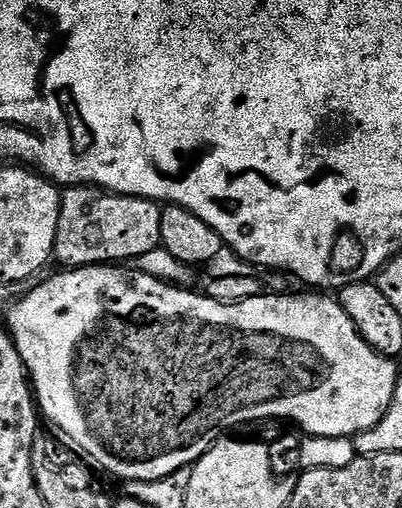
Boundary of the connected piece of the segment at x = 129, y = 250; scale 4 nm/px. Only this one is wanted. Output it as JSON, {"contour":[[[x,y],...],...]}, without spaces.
{"contour":[[[74,185],[61,195],[53,257],[65,269],[126,263],[161,248],[162,206],[146,197],[123,197],[92,185]]]}

